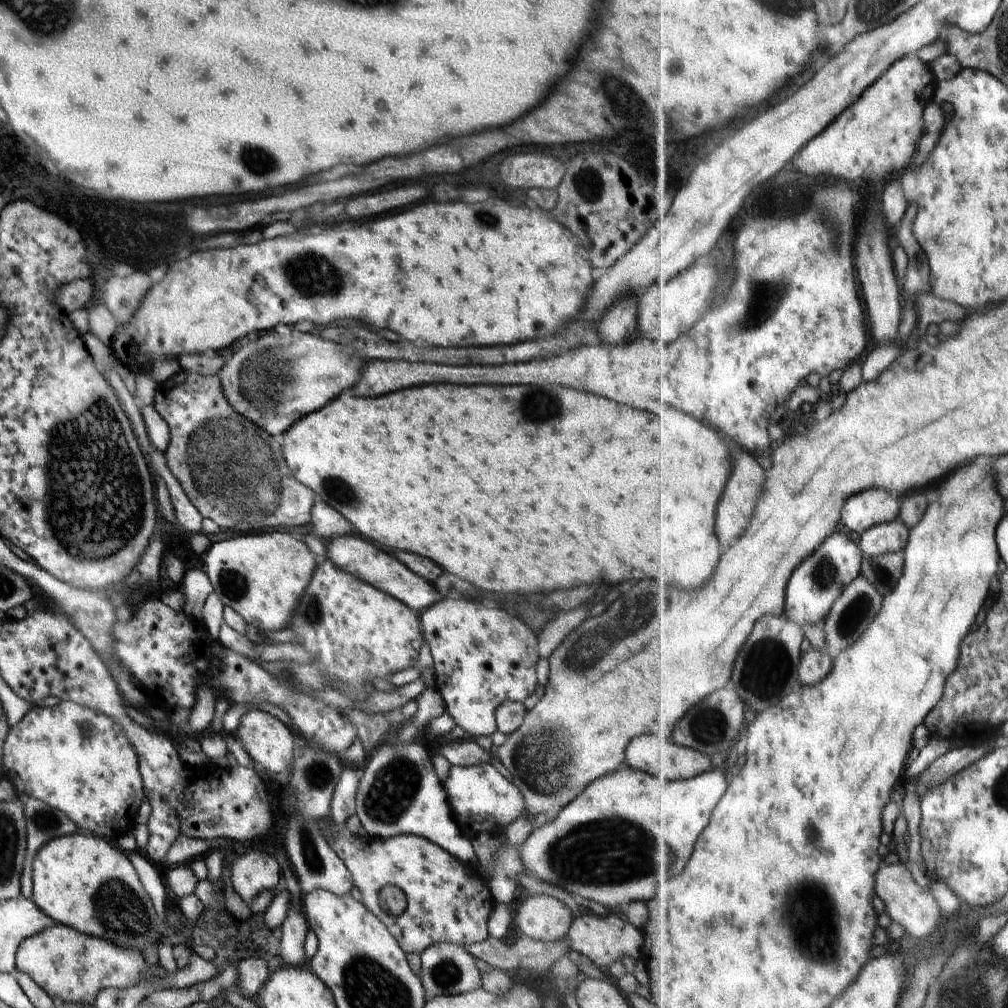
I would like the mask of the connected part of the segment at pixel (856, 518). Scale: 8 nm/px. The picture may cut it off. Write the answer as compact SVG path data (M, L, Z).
M869 490L848 501L843 511L843 528L856 537L878 525L894 522L901 516L900 497L887 490Z

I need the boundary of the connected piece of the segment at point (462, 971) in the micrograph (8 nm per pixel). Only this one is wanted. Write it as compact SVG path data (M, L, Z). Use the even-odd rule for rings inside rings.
M436 943L424 949L419 955L421 960L420 982L430 996L459 995L481 986L481 971L476 967L474 957L463 945Z

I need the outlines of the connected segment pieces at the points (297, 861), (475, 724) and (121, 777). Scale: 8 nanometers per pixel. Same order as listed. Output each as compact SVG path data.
M306 742L304 754L296 758L286 770L288 778L283 792L288 798L286 806L288 806L289 823L286 832L286 848L292 871L301 886L302 894L322 889L336 896L346 896L350 895L350 890L355 885L350 871L330 850L315 824L315 820L329 817L332 793L338 784L344 765L341 756Z
M445 598L420 613L419 619L434 663L434 687L444 700L445 712L474 739L482 735L490 736L497 730L495 710L502 702L522 703L528 696L535 694L534 688L538 684L537 662L540 657L537 634L512 612L498 607L490 608L470 598Z
M60 701L58 705L47 708L34 706L18 724L10 727L3 746L2 760L4 776L13 784L20 797L32 797L52 808L61 810L71 821L75 822L75 825L81 829L82 832L86 834L92 833L100 838L105 838L109 842L115 842L115 840L124 833L133 830L136 824L136 811L140 808L140 804L144 802L145 798L143 780L139 773L139 760L133 744L130 742L128 736L126 736L125 730L118 724L118 721L110 715L72 701Z

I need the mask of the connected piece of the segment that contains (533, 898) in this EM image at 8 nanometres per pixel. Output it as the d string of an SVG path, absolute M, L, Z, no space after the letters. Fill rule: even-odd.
M529 895L516 910L516 924L523 936L537 941L564 939L575 918L576 907L567 907L556 897Z

